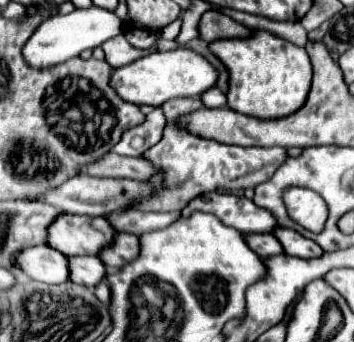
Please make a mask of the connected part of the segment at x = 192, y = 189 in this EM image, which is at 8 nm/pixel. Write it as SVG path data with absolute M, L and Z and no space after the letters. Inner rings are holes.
M188 97L188 99L174 99L166 101L160 109L166 117L166 127L162 139L148 149L142 159L150 161L158 173L144 181L146 185L152 187L150 197L136 199L128 209L138 209L138 211L182 211L194 197L200 197L210 191L238 191L246 189L248 185L254 187L258 181L270 179L282 161L286 161L286 149L282 147L238 147L238 145L226 145L218 143L214 139L204 139L200 135L194 135L182 125L184 115L192 115L194 111L202 109L204 103L200 97ZM254 173L258 173L258 179Z

